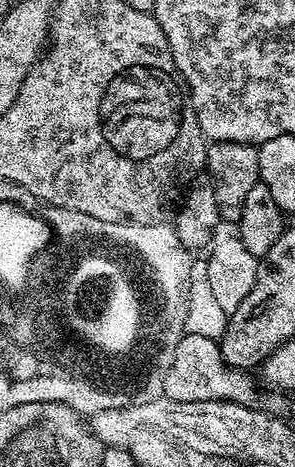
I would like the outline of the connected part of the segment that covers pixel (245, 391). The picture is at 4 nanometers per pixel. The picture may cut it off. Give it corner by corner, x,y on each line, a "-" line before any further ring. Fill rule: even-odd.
185,334
176,346
174,363
167,372
164,398
175,403
223,399
240,401
246,405
256,404
258,402
256,385
249,379
236,379
235,376
237,375
234,369
229,367
221,356
218,340

